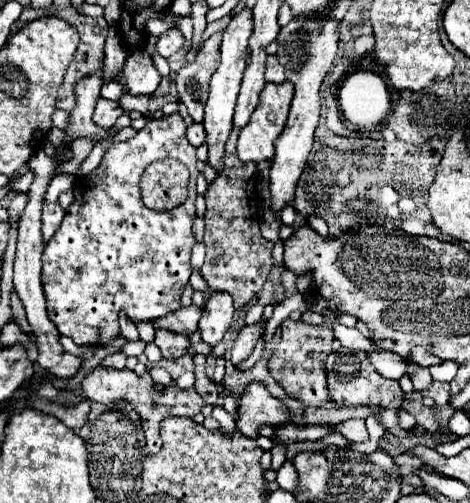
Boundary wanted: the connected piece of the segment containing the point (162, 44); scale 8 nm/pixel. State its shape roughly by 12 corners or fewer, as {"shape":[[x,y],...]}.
{"shape":[[179,29],[159,37],[157,53],[169,59],[185,43]]}

